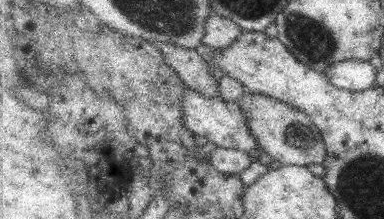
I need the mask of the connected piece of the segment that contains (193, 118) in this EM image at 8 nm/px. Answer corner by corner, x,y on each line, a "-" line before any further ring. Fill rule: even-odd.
196,89
186,91
186,101
182,103
182,110
186,110
184,116
184,128
197,137
202,136
219,147
226,149
239,149
240,151
265,151
258,140
253,136
248,121
244,118
244,111
238,101
226,102
222,97
204,97

